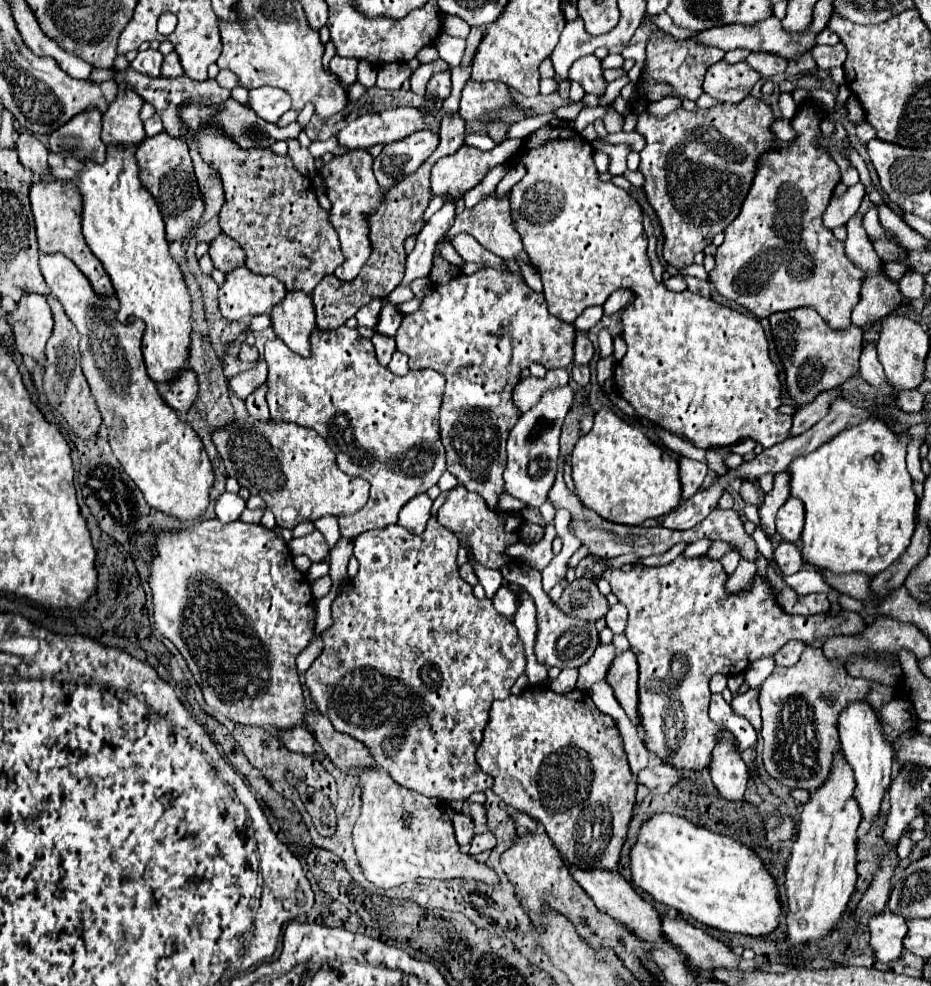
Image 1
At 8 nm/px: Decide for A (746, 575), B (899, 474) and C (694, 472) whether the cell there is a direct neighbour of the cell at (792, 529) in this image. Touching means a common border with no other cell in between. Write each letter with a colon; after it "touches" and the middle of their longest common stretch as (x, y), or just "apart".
A: apart
B: touches (804, 514)
C: apart

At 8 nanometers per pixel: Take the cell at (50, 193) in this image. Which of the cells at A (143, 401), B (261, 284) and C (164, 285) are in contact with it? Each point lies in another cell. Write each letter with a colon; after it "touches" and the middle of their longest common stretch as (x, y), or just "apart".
A: touches (81, 273)
B: apart
C: touches (91, 249)

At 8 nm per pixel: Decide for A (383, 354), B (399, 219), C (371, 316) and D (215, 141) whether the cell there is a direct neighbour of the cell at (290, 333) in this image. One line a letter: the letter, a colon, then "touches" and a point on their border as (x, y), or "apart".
A: apart
B: touches (314, 310)
C: apart
D: touches (299, 290)

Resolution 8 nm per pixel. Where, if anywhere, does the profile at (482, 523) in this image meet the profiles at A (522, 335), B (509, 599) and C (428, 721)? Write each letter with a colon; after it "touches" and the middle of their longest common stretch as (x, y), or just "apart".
A: touches (479, 495)
B: apart
C: touches (448, 529)

